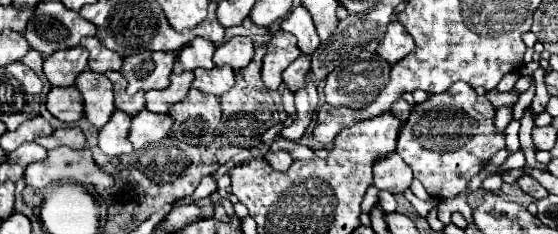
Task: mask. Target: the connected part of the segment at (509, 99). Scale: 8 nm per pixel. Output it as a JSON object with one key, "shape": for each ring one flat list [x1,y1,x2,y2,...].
{"shape":[[496,88,486,92,486,98,492,102,494,108,500,108,500,106,514,106,518,102,518,90,510,90,510,92,498,92]]}

